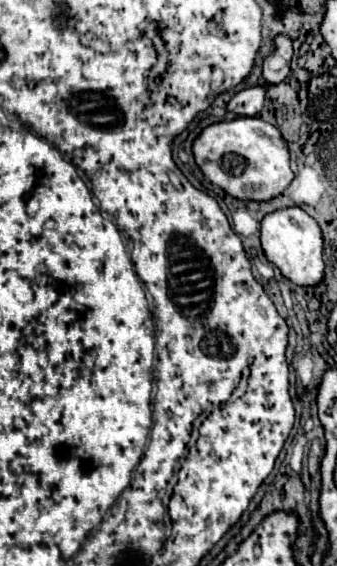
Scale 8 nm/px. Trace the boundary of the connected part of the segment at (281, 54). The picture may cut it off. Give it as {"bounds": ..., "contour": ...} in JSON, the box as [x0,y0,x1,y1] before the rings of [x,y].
{"bounds":[263,39,293,83],"contour":[[[279,39],[279,49],[263,61],[263,77],[269,83],[281,83],[291,71],[291,57],[293,57],[293,43],[289,39]]]}

